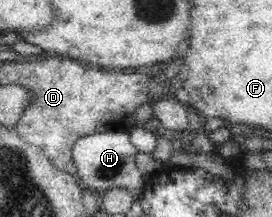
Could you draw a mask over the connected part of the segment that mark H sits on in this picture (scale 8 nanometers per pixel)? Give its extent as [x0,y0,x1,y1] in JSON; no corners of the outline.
[72,131,145,200]

